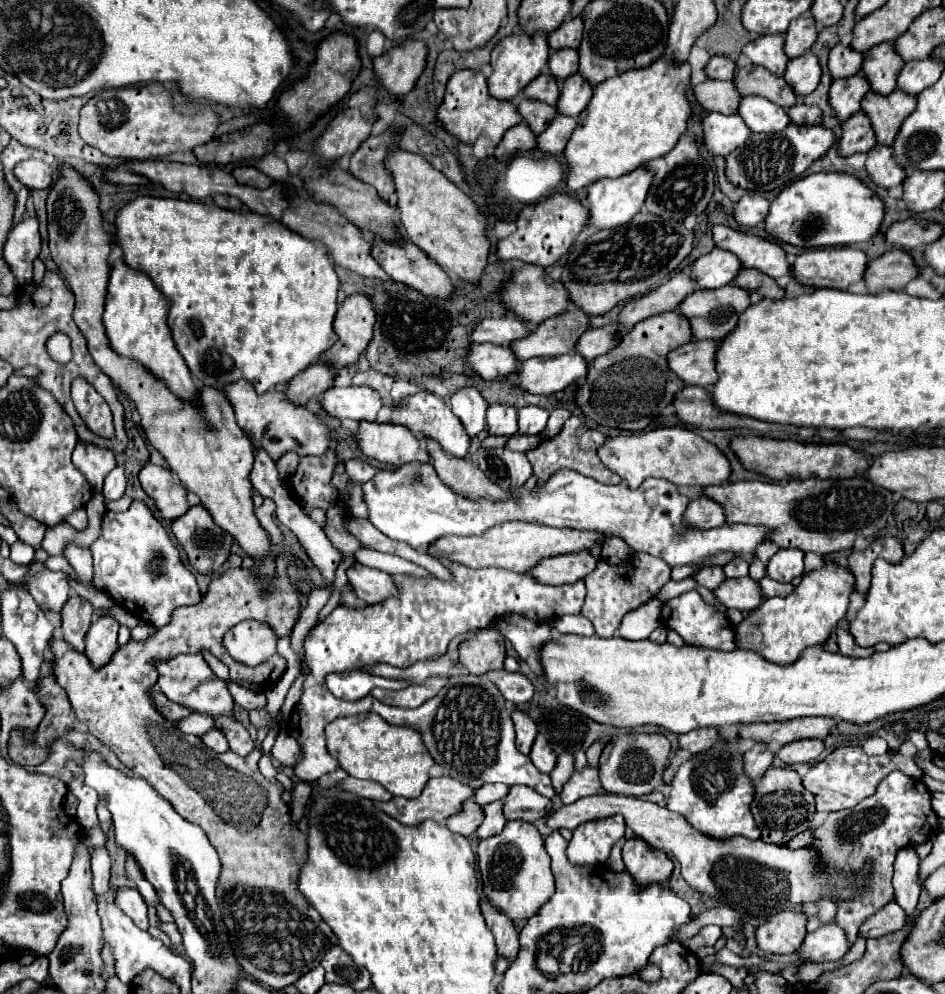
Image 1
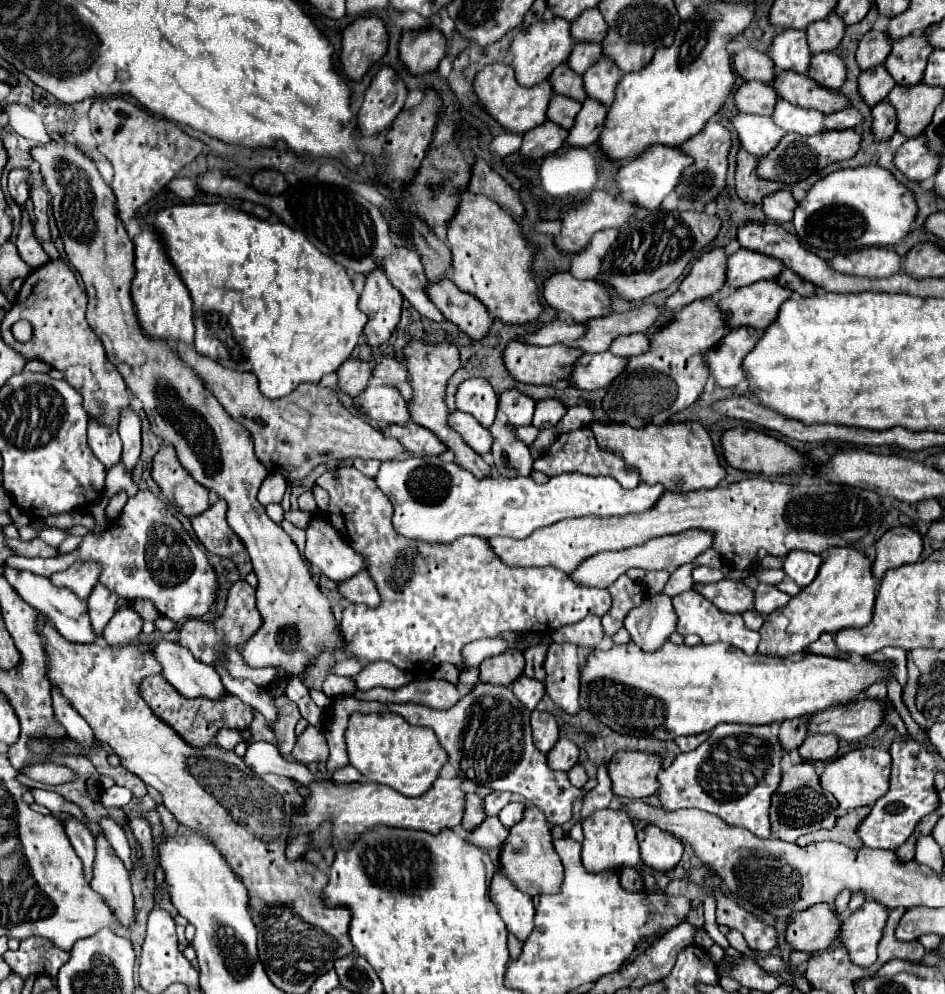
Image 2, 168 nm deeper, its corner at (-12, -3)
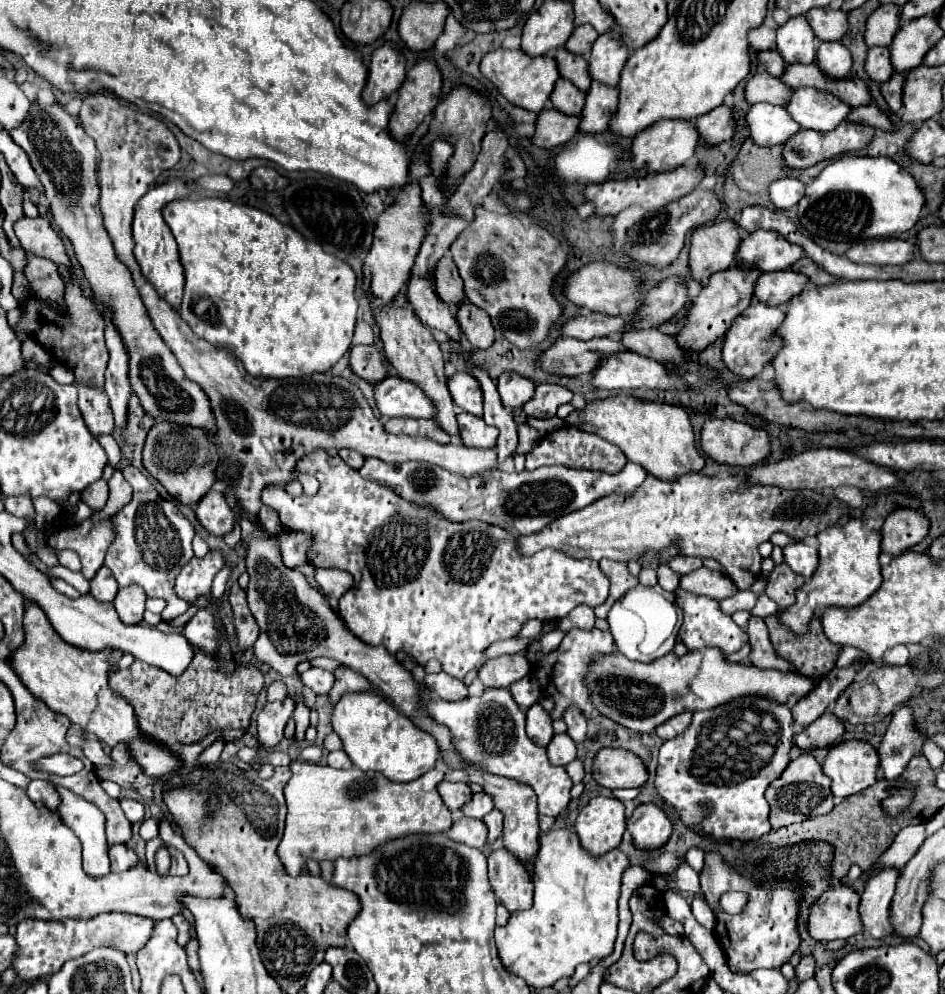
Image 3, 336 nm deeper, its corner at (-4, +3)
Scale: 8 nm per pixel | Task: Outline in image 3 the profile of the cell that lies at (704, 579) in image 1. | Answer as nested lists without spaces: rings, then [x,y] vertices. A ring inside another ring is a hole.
[[[678,555],[678,557],[670,559],[670,561],[668,561],[668,565],[670,565],[670,567],[672,567],[676,573],[686,575],[686,573],[692,573],[692,571],[700,569],[700,567],[702,567],[702,559],[698,559],[698,557],[686,557],[686,555]]]

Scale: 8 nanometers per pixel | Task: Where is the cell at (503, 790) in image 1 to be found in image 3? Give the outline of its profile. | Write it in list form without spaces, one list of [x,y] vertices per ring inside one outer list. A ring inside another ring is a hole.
[[[480,791],[480,793],[474,793],[472,799],[462,807],[462,815],[466,817],[476,817],[476,819],[482,819],[486,813],[490,813],[494,809],[494,801],[488,793]]]

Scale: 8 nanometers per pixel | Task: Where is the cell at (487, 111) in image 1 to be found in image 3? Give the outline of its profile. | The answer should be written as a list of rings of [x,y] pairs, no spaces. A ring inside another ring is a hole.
[[[494,49],[484,55],[480,63],[480,73],[498,87],[498,91],[516,107],[522,107],[532,113],[540,113],[554,89],[558,75],[556,61],[552,55],[548,57],[528,57],[520,49]]]

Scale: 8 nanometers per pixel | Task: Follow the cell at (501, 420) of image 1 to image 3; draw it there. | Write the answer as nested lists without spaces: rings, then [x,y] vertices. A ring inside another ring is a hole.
[[[504,373],[498,377],[498,393],[506,407],[520,409],[534,395],[534,383],[530,379],[520,377],[518,373]]]

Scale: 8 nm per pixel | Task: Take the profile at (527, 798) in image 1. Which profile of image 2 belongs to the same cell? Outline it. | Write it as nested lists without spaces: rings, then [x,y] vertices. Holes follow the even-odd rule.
[[[514,801],[514,803],[508,803],[502,811],[500,811],[500,815],[498,815],[498,819],[500,819],[500,823],[504,825],[504,827],[512,827],[516,821],[520,821],[522,819],[522,811],[524,811],[524,803],[520,803],[520,801]]]

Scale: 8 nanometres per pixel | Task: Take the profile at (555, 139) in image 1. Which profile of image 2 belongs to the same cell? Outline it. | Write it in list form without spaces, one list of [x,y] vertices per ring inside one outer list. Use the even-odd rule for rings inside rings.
[[[586,99],[574,127],[568,133],[566,143],[572,147],[588,147],[598,141],[600,131],[604,127],[608,107],[602,103],[596,103],[596,99]]]

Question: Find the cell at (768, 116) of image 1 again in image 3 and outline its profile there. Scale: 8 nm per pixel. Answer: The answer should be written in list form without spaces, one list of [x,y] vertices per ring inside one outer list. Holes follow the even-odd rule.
[[[796,89],[786,105],[788,115],[796,119],[802,129],[832,131],[846,119],[850,107],[830,93],[818,89]]]

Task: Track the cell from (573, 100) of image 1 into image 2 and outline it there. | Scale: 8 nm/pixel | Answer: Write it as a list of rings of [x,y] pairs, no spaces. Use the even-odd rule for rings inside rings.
[[[602,57],[582,77],[584,77],[584,87],[588,97],[594,97],[604,105],[612,105],[614,91],[622,77],[622,71],[610,57]]]

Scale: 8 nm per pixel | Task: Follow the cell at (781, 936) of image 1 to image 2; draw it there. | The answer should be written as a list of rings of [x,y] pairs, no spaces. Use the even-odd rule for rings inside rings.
[[[818,903],[794,915],[786,929],[786,941],[794,951],[820,953],[838,941],[840,919],[830,903]]]

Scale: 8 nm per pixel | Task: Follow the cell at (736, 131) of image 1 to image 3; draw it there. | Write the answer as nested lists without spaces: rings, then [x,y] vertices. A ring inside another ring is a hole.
[[[756,103],[746,113],[746,123],[750,131],[750,139],[756,141],[756,145],[778,145],[784,143],[790,135],[800,131],[800,125],[786,113],[784,107],[768,105],[768,103]]]

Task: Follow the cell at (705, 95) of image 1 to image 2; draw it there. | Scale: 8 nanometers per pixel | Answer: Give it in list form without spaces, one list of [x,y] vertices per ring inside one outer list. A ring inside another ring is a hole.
[[[760,81],[744,83],[734,95],[736,107],[742,113],[754,113],[754,115],[772,115],[778,99],[780,97],[776,95],[774,87]]]

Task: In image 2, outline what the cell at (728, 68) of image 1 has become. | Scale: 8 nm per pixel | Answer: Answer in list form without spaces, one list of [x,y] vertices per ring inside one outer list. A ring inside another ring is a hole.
[[[742,49],[734,55],[734,67],[738,71],[738,75],[742,75],[744,79],[752,81],[764,81],[764,83],[772,83],[776,77],[774,71],[774,63],[766,53],[760,53],[756,49]]]

